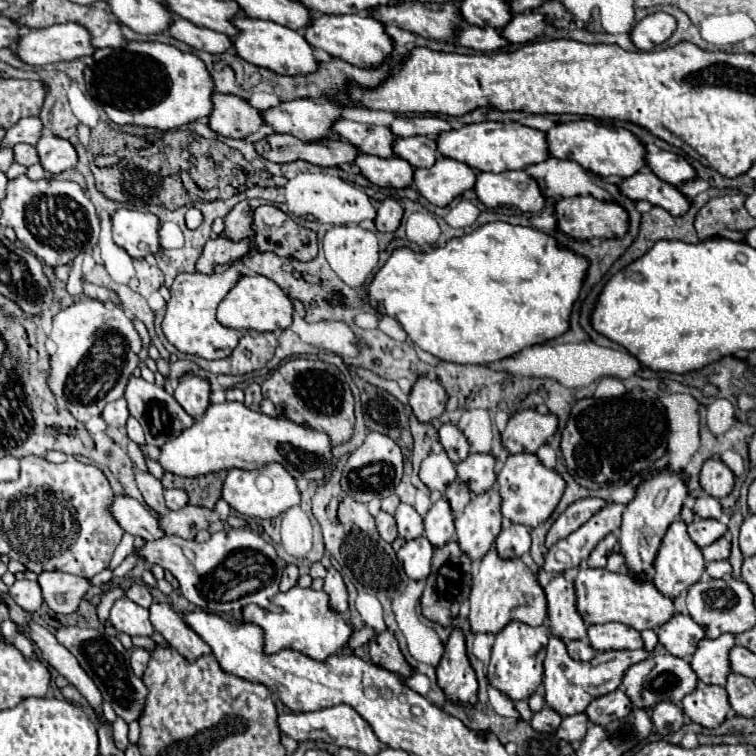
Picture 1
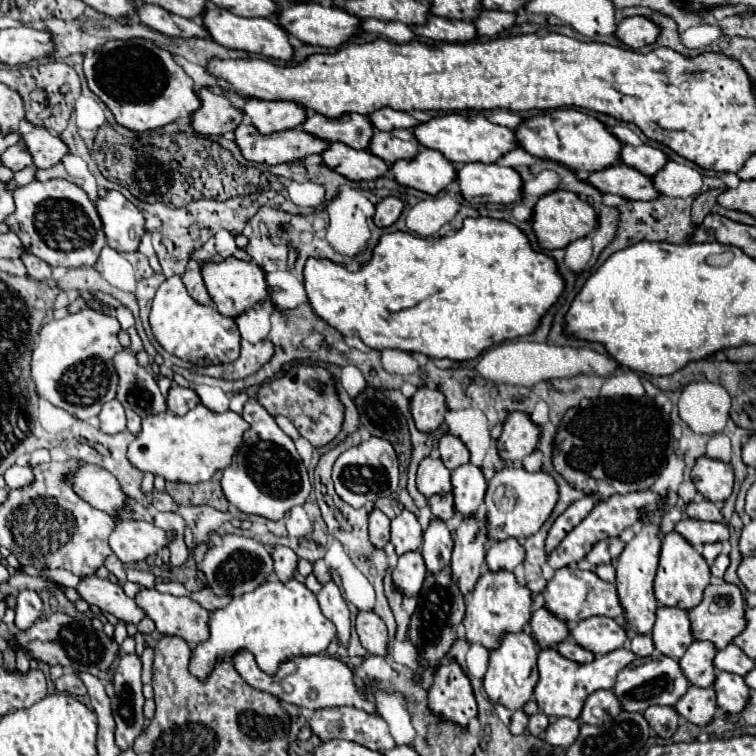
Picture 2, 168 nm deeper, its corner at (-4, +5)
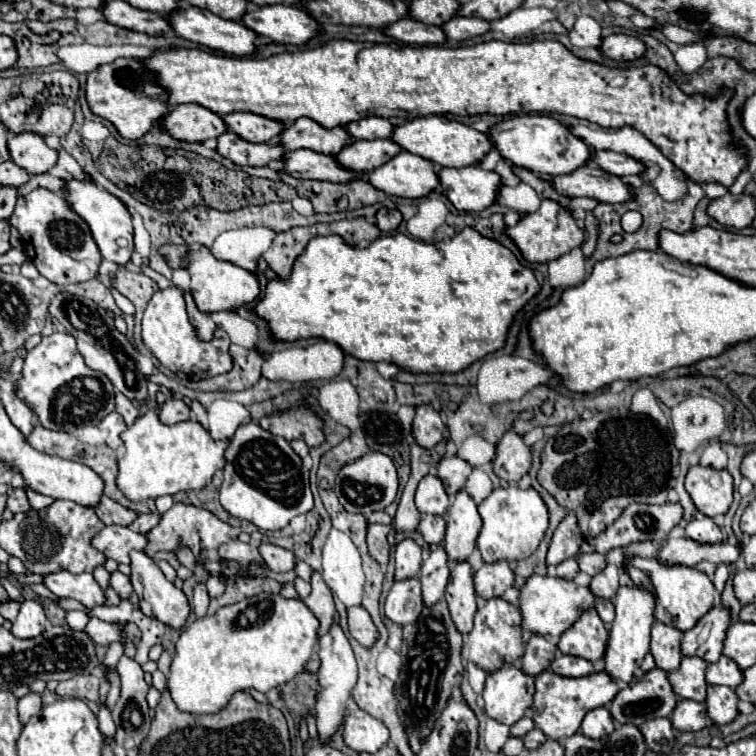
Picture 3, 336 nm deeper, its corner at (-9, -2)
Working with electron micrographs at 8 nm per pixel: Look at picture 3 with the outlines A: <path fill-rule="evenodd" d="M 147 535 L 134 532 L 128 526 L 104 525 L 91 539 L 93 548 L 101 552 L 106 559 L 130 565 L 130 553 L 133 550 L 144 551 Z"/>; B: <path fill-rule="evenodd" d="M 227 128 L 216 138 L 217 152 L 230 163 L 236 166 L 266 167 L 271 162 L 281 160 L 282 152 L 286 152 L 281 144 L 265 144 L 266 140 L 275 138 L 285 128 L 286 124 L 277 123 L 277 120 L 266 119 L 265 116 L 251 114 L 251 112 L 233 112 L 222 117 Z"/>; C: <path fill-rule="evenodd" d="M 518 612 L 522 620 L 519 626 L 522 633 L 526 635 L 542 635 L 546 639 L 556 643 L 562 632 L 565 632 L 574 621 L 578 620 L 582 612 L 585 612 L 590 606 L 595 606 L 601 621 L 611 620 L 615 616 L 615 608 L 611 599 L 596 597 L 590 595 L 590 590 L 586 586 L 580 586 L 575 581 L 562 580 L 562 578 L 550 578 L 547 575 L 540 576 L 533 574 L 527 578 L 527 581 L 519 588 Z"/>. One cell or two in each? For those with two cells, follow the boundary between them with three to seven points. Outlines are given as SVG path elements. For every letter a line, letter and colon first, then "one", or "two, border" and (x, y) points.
A: one
B: two, border (227, 129), (249, 142), (264, 143)
C: one

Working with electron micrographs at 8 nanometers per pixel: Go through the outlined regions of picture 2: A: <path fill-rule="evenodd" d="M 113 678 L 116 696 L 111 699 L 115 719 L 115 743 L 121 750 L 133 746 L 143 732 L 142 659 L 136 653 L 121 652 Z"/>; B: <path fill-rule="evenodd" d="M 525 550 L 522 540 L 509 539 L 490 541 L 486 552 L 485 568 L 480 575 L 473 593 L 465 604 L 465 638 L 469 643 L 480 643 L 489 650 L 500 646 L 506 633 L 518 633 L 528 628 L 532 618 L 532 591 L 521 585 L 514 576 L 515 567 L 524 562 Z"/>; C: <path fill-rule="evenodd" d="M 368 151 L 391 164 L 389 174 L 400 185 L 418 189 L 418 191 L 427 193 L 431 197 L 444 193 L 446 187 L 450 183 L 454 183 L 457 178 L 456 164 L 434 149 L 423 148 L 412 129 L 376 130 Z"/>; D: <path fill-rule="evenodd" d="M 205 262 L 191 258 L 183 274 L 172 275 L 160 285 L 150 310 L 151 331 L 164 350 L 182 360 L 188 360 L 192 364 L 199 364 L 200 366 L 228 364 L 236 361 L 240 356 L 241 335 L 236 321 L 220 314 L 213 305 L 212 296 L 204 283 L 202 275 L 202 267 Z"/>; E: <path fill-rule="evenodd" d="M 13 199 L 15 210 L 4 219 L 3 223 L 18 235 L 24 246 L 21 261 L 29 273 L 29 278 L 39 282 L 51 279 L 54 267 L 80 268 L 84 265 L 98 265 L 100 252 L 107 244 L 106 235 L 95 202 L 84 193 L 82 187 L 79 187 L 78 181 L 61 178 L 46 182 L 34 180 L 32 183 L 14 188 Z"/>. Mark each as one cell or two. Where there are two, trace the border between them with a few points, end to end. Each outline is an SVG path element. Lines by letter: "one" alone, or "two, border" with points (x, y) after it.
A: one
B: two, border (485, 567), (492, 570), (503, 568), (512, 572)
C: two, border (422, 148), (412, 158), (396, 160), (391, 164)
D: two, border (181, 274), (181, 281), (193, 297), (205, 304), (212, 304)
E: two, border (24, 250), (45, 260), (53, 267)

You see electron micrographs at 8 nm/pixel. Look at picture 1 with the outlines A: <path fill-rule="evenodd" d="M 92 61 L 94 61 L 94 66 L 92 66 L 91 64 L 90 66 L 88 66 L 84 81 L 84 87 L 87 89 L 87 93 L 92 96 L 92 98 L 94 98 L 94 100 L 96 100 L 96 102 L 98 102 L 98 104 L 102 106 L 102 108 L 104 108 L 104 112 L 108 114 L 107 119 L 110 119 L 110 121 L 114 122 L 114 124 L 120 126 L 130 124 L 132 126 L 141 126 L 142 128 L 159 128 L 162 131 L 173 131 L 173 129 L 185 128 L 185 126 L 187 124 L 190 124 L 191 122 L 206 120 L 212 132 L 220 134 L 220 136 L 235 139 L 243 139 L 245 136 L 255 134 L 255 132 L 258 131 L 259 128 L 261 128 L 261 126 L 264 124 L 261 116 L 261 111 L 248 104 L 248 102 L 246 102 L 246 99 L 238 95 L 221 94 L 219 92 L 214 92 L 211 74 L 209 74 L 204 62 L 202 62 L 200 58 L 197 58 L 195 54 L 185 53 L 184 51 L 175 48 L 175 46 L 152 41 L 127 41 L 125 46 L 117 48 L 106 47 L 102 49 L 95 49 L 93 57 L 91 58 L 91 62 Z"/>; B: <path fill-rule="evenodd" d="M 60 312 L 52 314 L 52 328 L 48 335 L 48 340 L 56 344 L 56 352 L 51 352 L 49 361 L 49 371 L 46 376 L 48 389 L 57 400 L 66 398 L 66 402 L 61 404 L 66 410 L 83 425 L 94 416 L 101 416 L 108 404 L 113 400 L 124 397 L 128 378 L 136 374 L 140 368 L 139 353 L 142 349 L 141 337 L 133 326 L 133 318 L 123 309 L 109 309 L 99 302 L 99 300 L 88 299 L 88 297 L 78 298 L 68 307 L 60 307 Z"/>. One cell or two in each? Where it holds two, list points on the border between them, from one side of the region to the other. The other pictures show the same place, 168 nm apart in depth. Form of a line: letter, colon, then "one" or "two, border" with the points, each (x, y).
A: two, border (213, 91), (211, 94), (211, 110), (206, 119)
B: one

